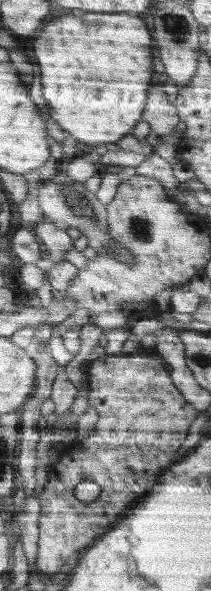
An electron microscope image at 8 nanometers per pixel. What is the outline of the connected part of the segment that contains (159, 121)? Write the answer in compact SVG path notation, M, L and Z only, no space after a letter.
M162 80L153 82L154 92L150 94L150 104L146 107L145 121L150 122L152 128L159 135L168 135L174 132L174 128L182 122L178 115L178 108L170 102L170 96L164 92L161 86Z

